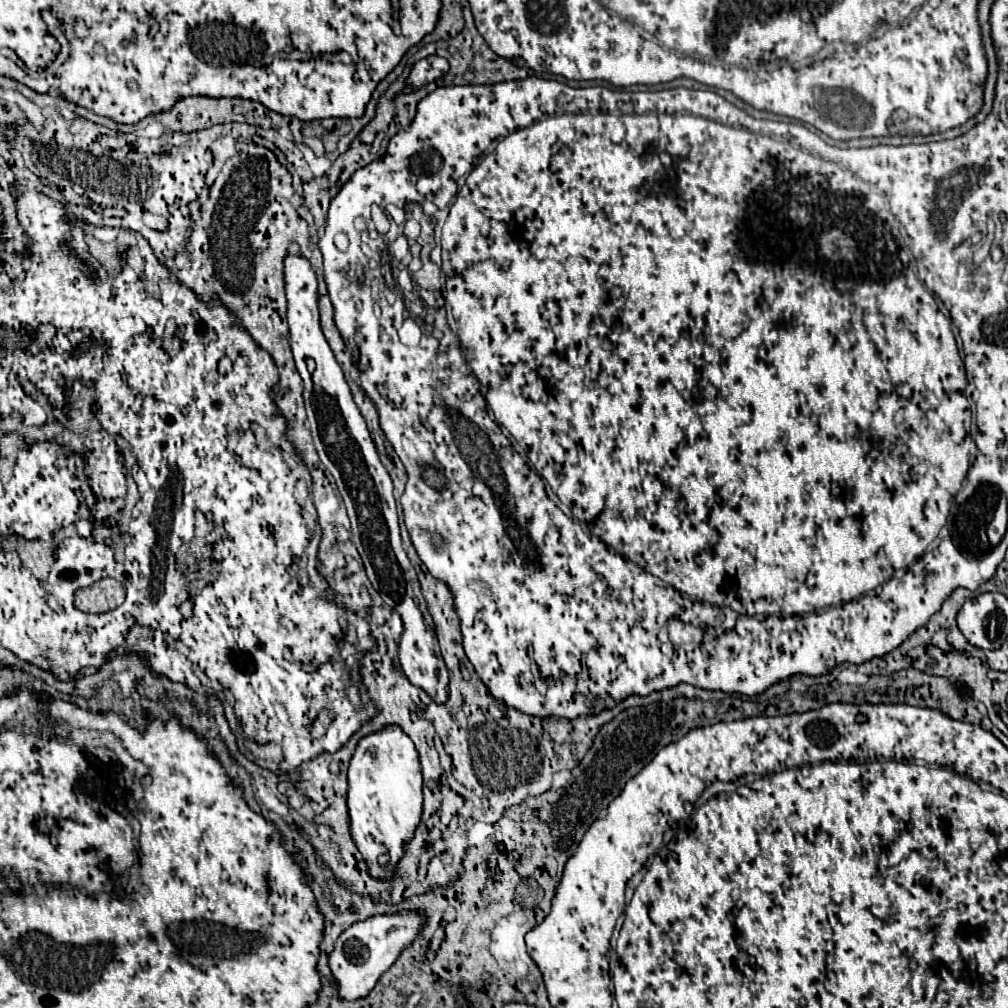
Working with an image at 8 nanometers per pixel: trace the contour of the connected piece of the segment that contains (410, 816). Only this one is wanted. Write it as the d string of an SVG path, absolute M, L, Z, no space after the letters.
M386 725L380 731L374 731L374 733L362 737L358 741L356 751L352 755L352 761L350 761L348 781L350 781L348 809L350 809L352 837L354 837L354 841L356 841L358 849L360 849L366 865L368 865L370 875L388 879L388 875L392 873L392 867L388 869L388 873L380 873L378 857L380 855L388 855L390 857L390 865L396 865L398 859L404 853L404 845L412 839L414 829L420 825L420 813L422 813L422 771L420 771L418 751L416 751L412 739L398 725Z

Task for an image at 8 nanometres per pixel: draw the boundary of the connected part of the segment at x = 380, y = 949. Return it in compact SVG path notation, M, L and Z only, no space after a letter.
M398 911L392 915L374 915L366 921L358 921L348 927L336 941L334 951L330 953L330 969L338 983L340 997L344 999L360 999L372 991L382 973L390 969L390 965L398 959L402 949L412 945L412 941L420 935L426 923L426 915L420 911Z

